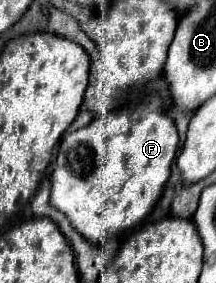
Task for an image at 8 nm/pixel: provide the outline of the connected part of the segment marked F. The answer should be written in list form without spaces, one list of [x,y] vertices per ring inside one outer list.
[[[153,93],[139,105],[111,111],[105,117],[95,117],[89,125],[69,133],[57,147],[53,175],[53,187],[49,203],[59,209],[85,239],[103,241],[109,235],[117,235],[137,225],[157,203],[161,191],[169,179],[171,163],[177,153],[179,135],[173,119],[163,109],[163,99]]]

